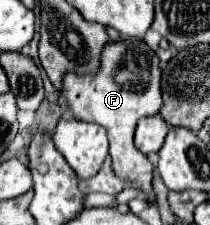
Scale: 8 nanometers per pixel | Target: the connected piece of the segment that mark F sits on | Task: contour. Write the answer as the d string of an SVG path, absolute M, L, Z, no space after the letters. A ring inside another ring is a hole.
M143 38L107 42L105 50L101 52L99 70L89 76L79 76L73 72L65 74L61 94L65 96L69 110L73 112L75 118L101 124L107 130L109 154L113 158L115 174L133 182L147 194L149 202L155 202L155 192L151 186L153 166L149 164L145 154L141 154L133 144L133 132L141 116L157 114L159 108L163 106L161 66L157 52L151 50Z

